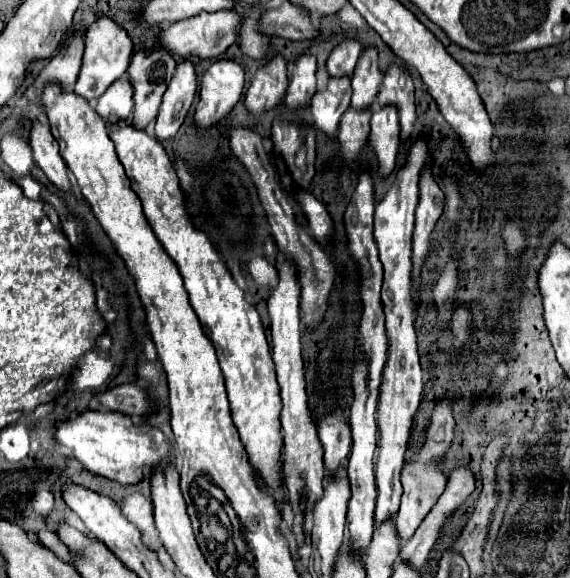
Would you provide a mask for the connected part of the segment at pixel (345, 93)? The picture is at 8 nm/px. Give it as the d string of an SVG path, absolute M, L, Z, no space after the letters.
M330 78L328 86L322 92L316 92L310 102L314 128L332 138L340 126L342 114L350 106L350 94L348 78Z

